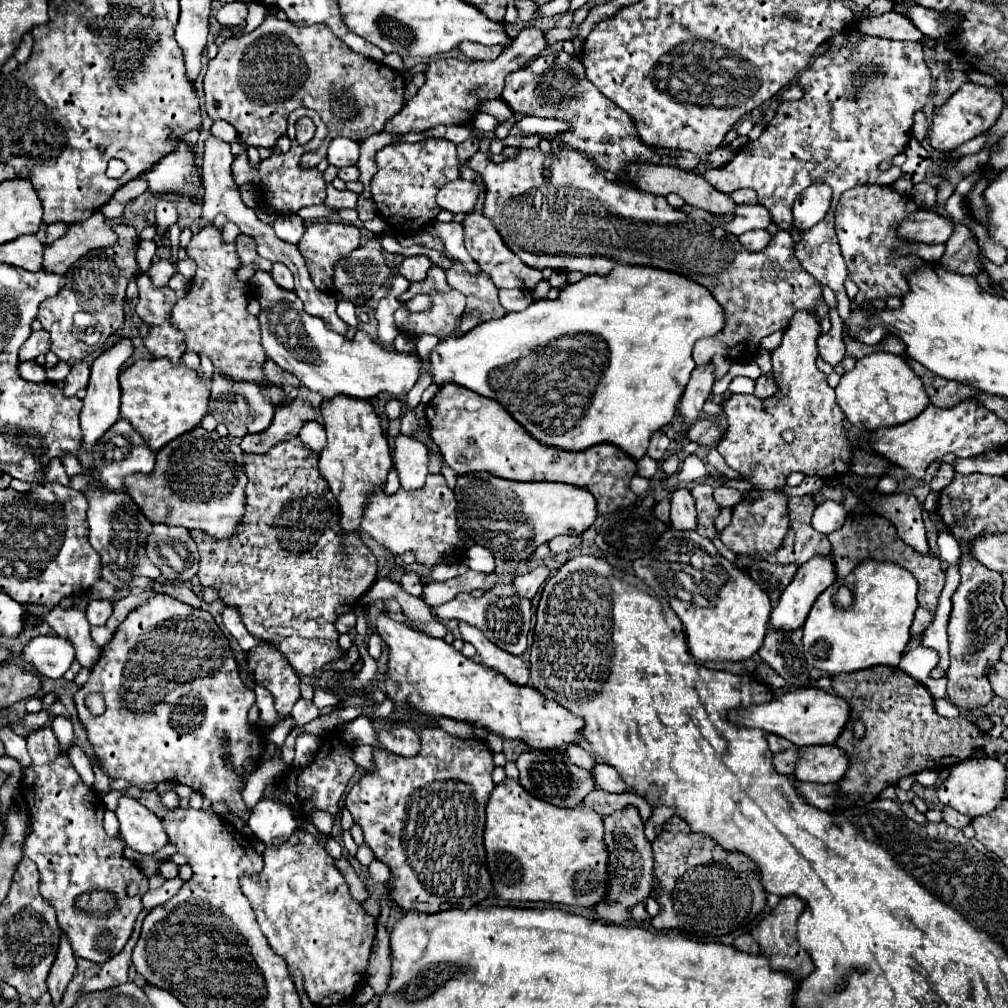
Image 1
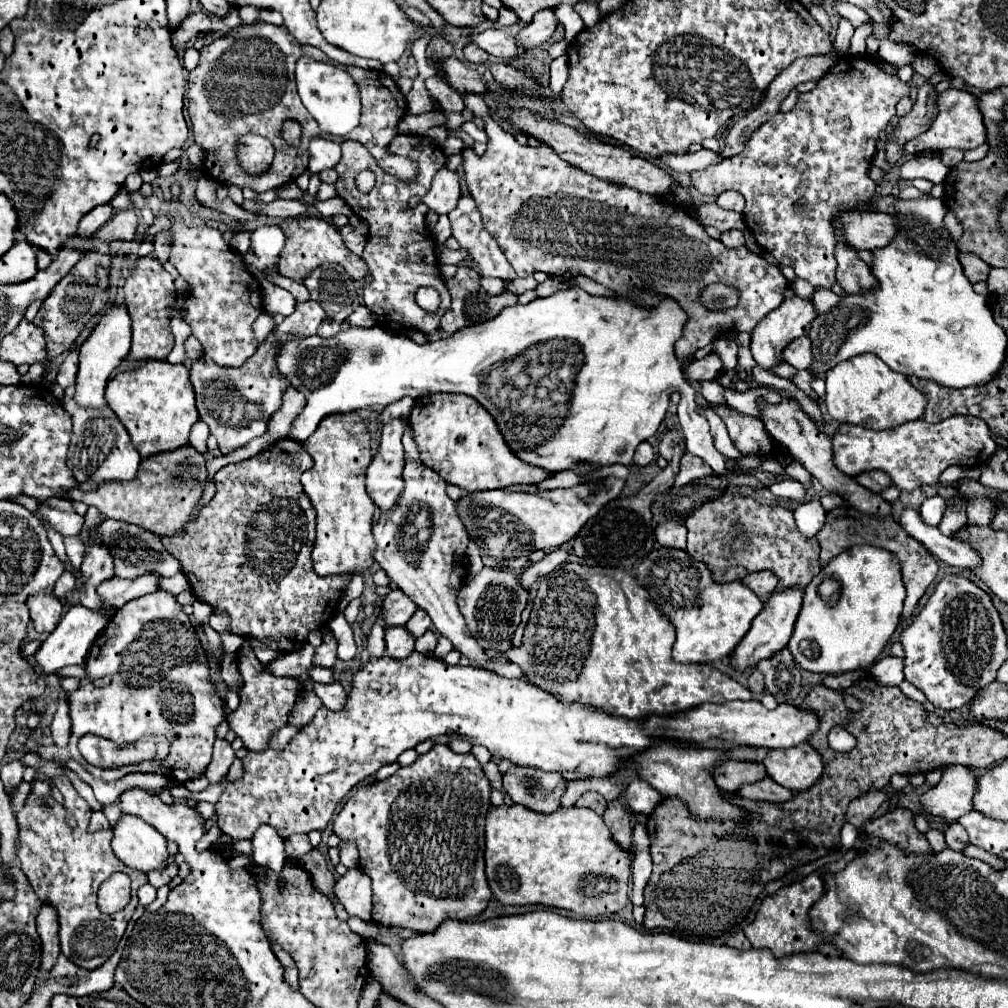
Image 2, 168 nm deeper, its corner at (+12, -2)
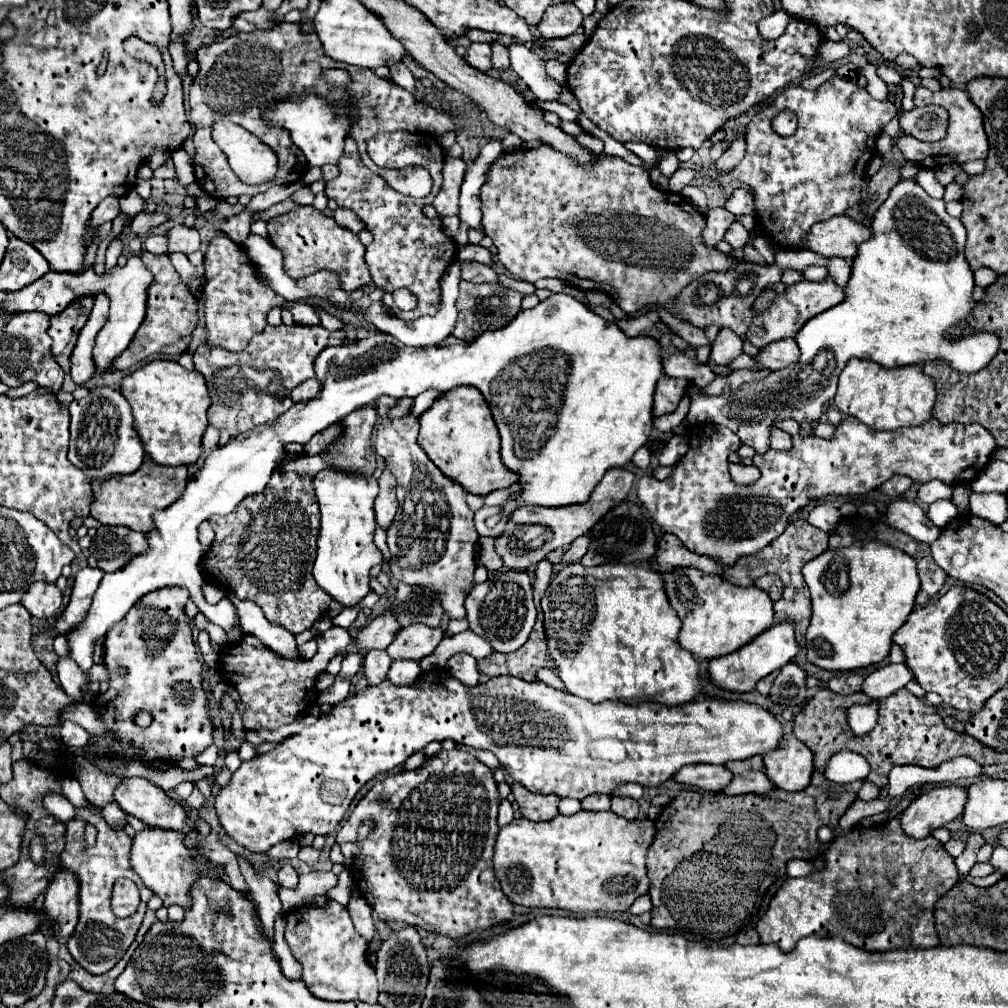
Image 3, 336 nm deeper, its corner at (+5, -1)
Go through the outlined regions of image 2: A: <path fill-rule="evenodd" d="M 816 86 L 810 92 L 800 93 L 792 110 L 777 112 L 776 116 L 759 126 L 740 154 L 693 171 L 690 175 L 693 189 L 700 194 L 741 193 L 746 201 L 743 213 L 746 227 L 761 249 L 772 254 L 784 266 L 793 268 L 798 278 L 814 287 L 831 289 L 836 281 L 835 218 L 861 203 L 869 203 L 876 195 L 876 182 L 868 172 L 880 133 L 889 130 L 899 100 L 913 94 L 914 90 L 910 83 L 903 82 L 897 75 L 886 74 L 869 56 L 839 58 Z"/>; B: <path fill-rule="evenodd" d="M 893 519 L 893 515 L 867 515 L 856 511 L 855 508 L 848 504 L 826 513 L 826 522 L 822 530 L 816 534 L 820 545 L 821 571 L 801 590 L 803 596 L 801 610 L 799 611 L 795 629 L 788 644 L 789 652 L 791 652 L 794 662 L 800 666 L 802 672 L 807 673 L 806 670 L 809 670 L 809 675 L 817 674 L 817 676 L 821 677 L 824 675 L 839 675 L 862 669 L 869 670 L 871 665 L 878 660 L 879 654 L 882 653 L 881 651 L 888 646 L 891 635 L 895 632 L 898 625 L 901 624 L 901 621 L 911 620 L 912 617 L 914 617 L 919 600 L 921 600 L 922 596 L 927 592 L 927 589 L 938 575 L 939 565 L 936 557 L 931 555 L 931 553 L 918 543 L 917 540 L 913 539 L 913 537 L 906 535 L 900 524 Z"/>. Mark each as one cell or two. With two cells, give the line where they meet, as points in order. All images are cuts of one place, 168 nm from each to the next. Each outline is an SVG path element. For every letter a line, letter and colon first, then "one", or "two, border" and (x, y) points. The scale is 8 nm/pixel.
A: one
B: two, border (822, 567), (835, 555), (856, 544), (888, 549), (898, 559), (905, 588), (902, 619)

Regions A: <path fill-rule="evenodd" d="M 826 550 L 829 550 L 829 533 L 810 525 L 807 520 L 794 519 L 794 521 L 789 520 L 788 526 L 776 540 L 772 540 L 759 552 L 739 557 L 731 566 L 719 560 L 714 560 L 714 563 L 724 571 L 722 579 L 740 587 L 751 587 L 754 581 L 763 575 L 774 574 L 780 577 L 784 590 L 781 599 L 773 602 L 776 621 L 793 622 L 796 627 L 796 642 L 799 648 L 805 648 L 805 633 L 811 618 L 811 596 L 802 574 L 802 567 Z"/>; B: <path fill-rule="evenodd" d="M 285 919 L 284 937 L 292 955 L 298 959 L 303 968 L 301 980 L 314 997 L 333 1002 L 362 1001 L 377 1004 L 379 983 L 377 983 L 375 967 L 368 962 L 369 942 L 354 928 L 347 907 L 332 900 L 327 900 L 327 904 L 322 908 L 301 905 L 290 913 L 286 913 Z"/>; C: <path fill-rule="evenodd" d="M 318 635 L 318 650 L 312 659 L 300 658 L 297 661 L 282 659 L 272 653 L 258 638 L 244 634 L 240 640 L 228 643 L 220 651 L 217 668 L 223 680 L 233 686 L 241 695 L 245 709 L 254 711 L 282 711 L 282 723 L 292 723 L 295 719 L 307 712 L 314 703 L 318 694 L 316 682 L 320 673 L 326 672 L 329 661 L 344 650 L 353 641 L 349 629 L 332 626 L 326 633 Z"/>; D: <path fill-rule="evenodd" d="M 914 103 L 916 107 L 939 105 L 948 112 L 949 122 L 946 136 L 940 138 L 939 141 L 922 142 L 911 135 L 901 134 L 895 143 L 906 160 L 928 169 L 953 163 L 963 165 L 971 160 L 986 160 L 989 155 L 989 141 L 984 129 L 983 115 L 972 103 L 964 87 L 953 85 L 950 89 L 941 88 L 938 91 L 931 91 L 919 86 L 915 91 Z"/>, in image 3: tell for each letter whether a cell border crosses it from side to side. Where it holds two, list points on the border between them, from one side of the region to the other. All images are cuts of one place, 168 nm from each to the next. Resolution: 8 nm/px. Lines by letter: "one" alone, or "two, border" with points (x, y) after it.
A: one
B: one
C: one
D: one

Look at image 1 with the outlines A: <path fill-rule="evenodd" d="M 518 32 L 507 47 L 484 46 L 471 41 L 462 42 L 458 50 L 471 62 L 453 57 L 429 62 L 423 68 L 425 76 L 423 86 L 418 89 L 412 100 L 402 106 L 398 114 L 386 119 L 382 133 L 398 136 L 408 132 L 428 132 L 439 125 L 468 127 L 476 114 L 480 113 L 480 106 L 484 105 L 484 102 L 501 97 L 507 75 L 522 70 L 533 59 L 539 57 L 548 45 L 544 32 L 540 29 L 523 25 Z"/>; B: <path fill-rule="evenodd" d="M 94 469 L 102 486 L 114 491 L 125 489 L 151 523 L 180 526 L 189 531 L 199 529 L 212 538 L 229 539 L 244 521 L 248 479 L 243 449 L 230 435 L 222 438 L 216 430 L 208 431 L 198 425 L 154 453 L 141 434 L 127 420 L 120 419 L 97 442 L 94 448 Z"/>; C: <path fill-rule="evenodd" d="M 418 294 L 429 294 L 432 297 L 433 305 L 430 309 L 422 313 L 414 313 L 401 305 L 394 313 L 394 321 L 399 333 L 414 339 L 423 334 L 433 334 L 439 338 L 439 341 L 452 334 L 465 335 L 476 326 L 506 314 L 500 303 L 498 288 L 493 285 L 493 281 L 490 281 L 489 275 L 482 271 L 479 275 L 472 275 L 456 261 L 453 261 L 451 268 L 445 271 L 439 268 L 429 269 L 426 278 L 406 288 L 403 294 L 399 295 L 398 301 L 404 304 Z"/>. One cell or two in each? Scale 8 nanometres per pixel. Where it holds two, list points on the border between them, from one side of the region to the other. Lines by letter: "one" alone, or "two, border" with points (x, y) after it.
A: two, border (504, 47), (494, 59), (471, 61)
B: two, border (155, 453), (153, 468), (148, 473), (129, 473), (123, 479), (124, 488)
C: two, border (444, 271), (447, 283), (465, 296), (465, 310), (459, 318), (457, 333)

